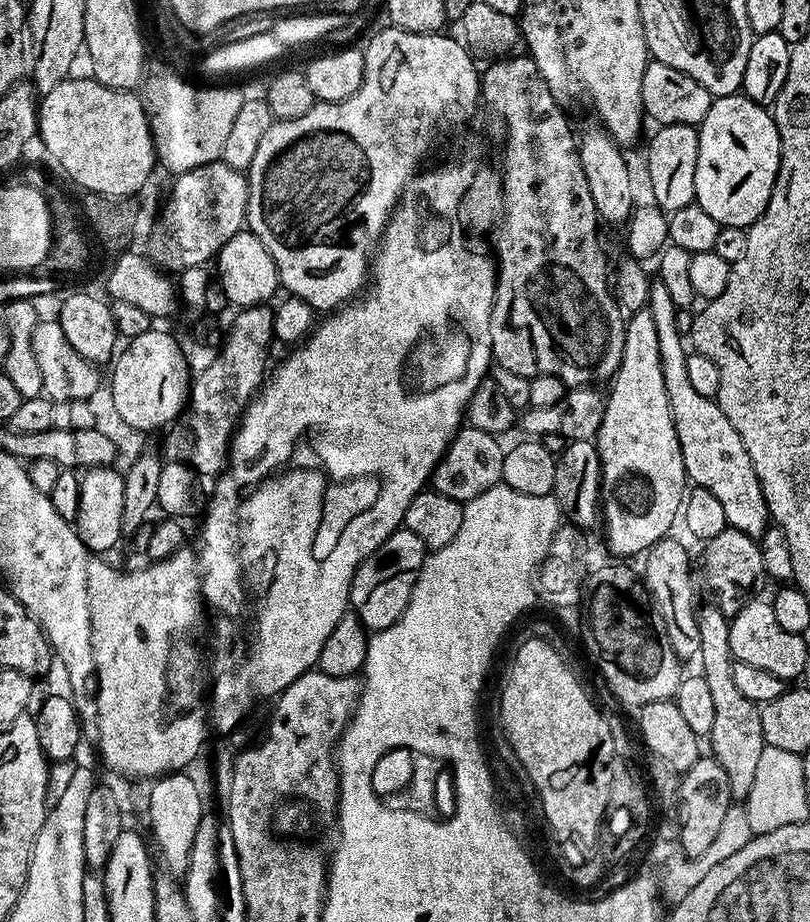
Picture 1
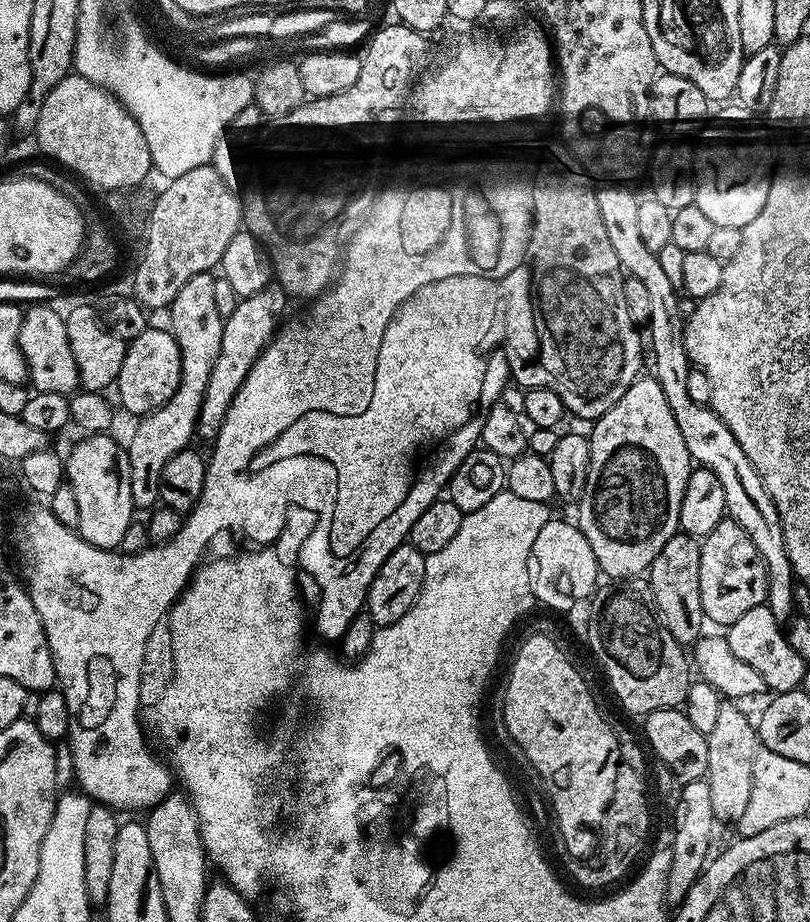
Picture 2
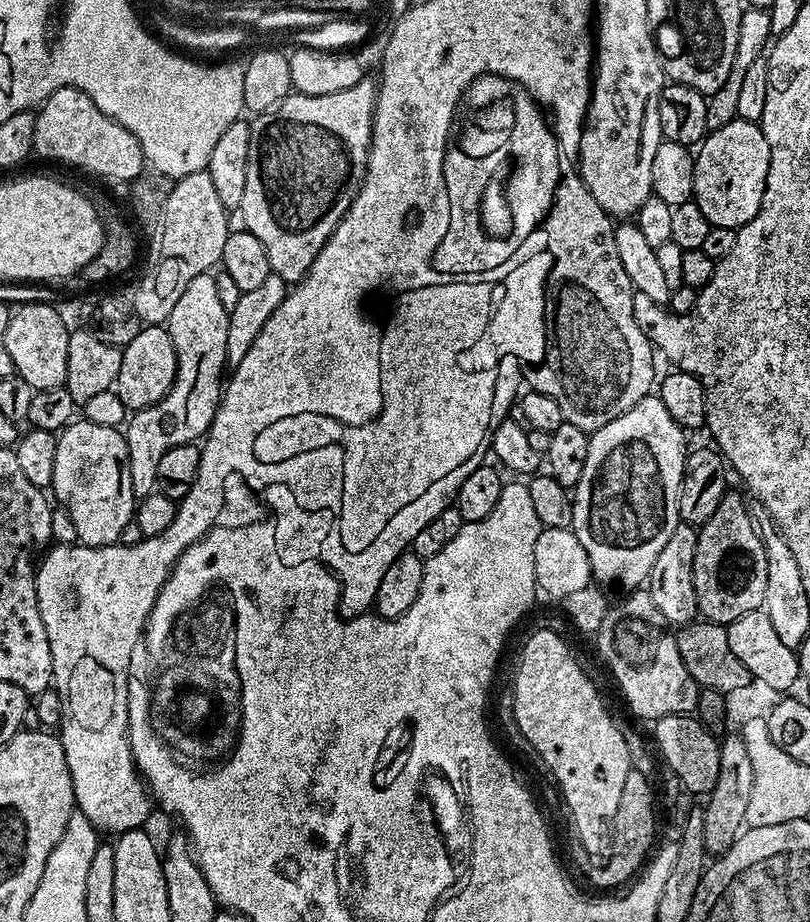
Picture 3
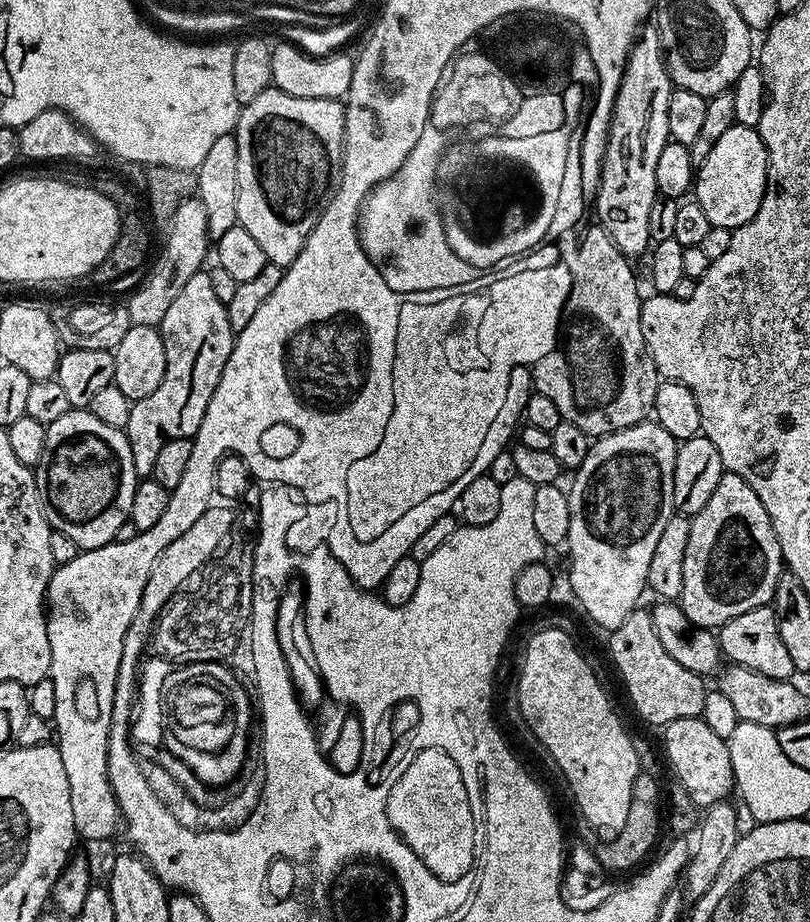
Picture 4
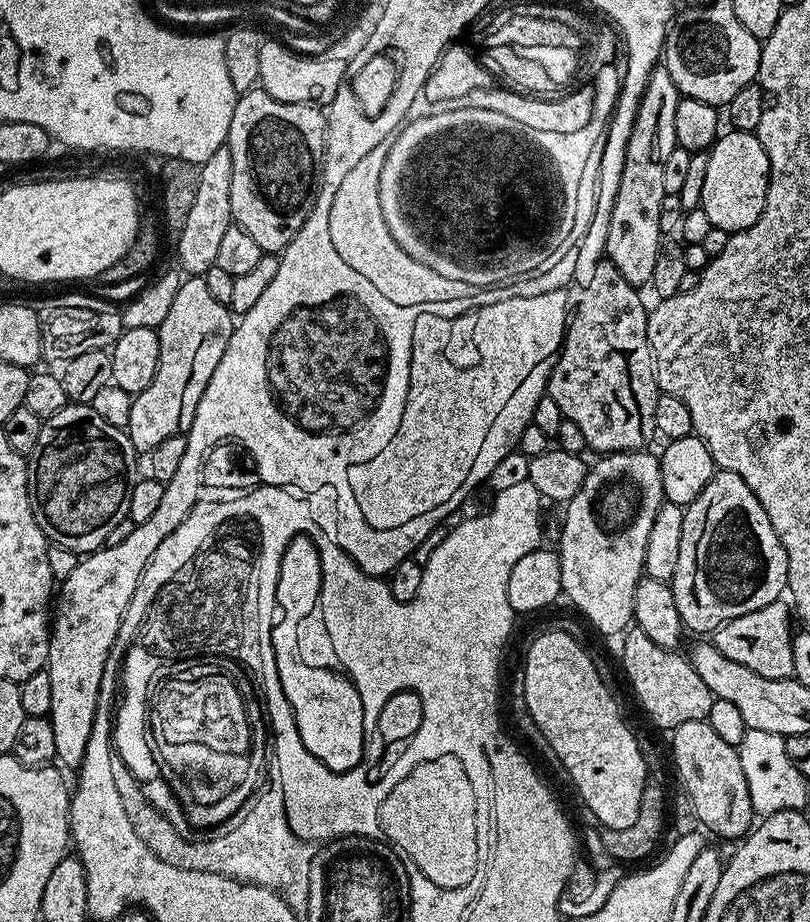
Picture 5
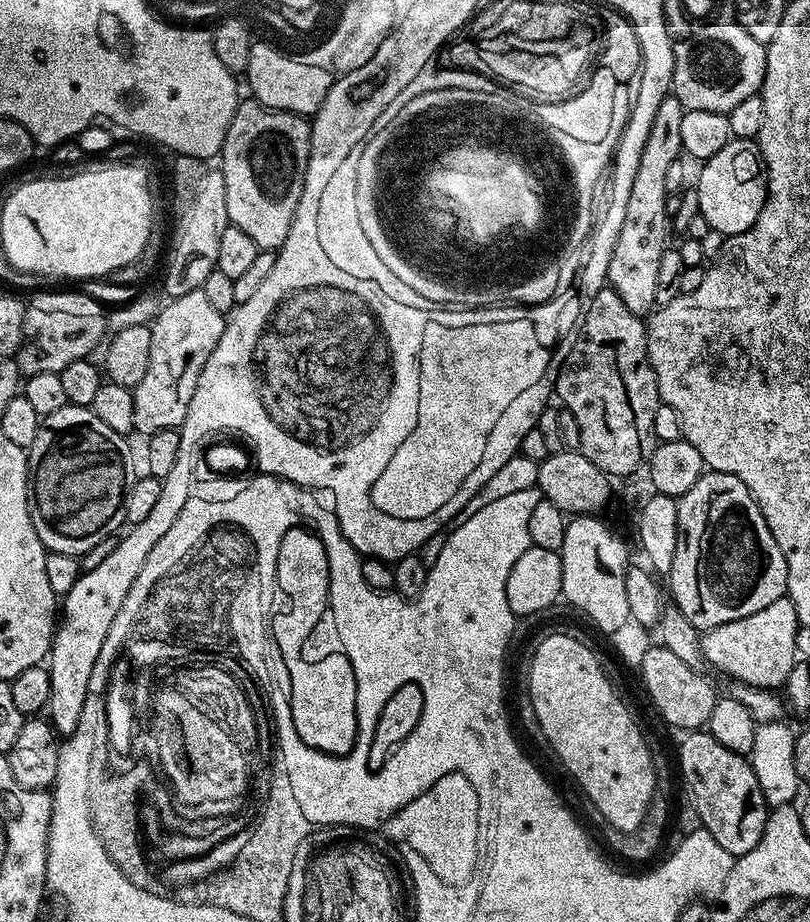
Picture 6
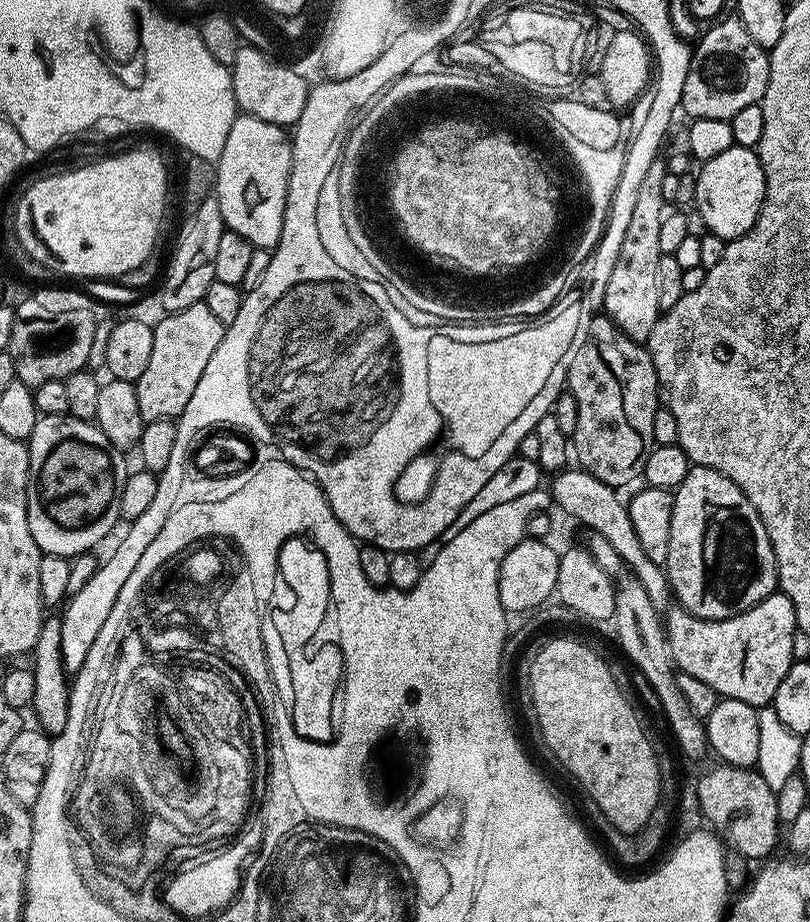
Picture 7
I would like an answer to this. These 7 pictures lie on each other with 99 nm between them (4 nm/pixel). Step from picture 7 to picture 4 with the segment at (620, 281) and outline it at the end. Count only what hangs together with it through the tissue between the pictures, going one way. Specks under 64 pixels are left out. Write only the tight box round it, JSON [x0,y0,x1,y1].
[594,27,673,258]

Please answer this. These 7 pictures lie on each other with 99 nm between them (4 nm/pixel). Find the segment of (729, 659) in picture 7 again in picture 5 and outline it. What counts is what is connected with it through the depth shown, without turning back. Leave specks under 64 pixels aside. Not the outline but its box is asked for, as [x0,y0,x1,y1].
[714,599,794,679]

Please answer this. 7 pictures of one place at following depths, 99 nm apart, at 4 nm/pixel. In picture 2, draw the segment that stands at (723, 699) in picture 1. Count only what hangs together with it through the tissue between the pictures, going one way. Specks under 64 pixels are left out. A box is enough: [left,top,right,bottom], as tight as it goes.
[706,702,761,822]

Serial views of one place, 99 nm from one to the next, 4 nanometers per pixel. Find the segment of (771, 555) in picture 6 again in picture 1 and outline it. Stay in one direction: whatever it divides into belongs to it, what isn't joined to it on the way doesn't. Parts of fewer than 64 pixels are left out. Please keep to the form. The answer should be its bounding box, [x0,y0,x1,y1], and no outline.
[704,527,770,618]

